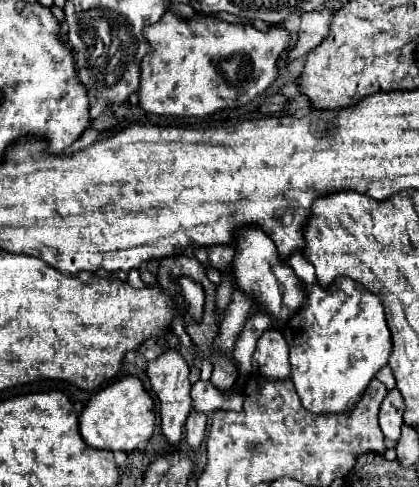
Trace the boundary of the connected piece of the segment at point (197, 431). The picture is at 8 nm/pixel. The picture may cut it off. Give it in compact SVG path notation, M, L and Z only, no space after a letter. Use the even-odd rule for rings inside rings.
M192 411L186 419L186 441L192 449L198 449L206 435L206 415L200 411ZM190 433L190 439L188 439Z

